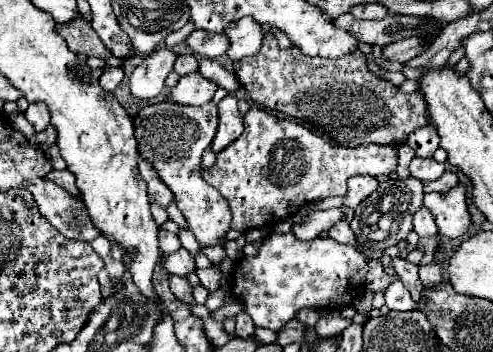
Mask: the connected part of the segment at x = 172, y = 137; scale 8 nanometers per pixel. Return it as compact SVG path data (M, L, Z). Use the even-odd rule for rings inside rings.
M164 100L152 106L140 108L132 116L132 122L134 122L140 156L152 162L160 180L172 190L174 204L184 214L188 222L188 230L196 236L196 240L202 246L220 244L222 236L230 228L232 212L224 196L220 196L202 178L202 154L210 146L218 128L216 104L208 102L200 108L188 108L180 104L168 104L168 100Z

